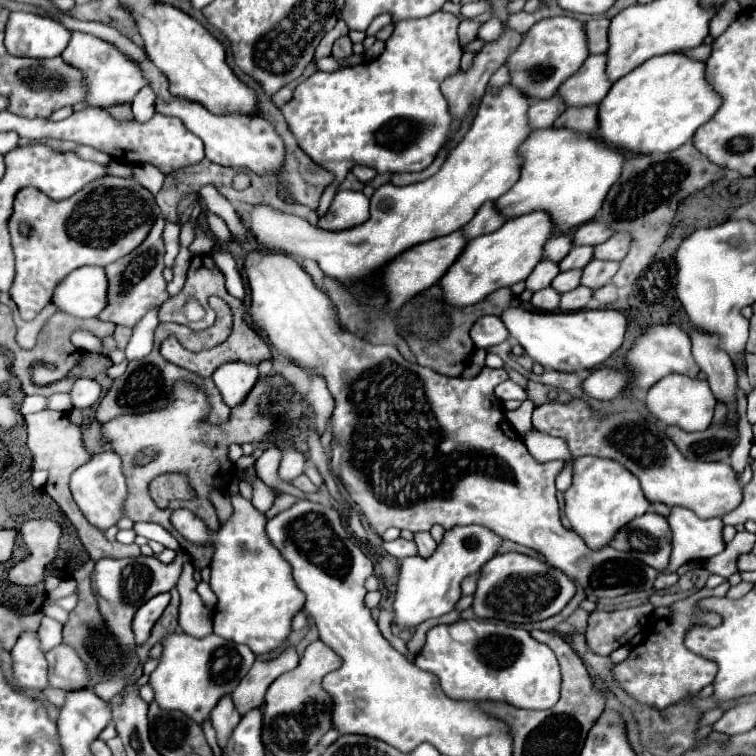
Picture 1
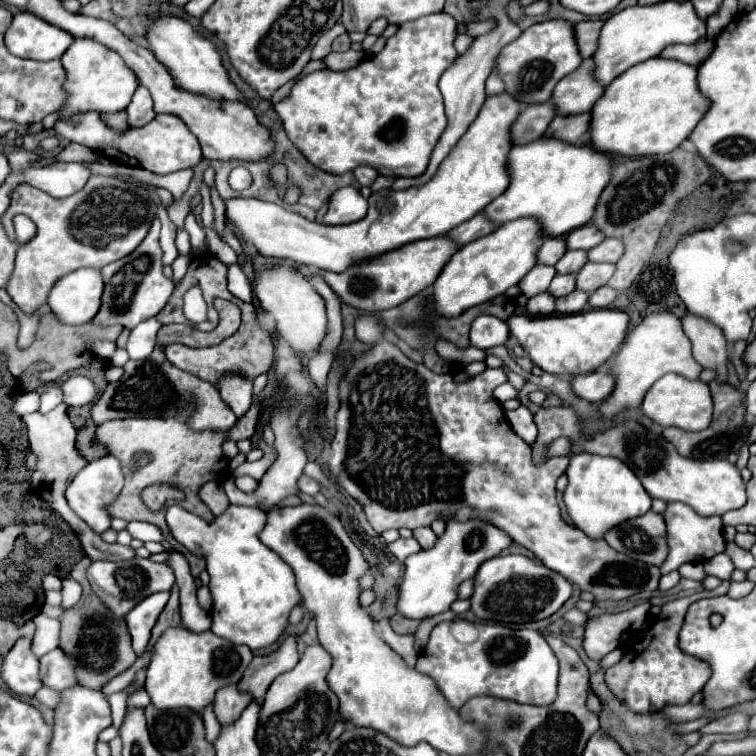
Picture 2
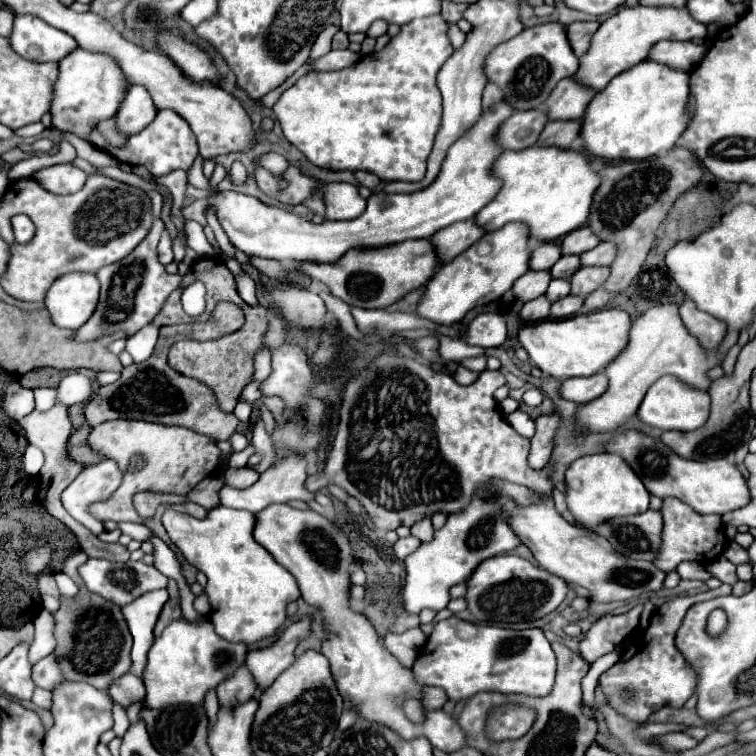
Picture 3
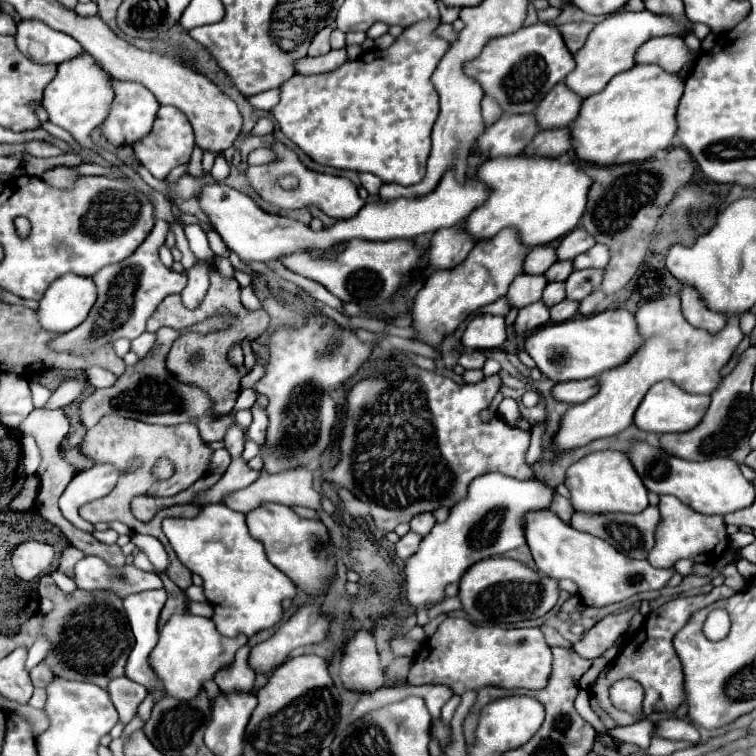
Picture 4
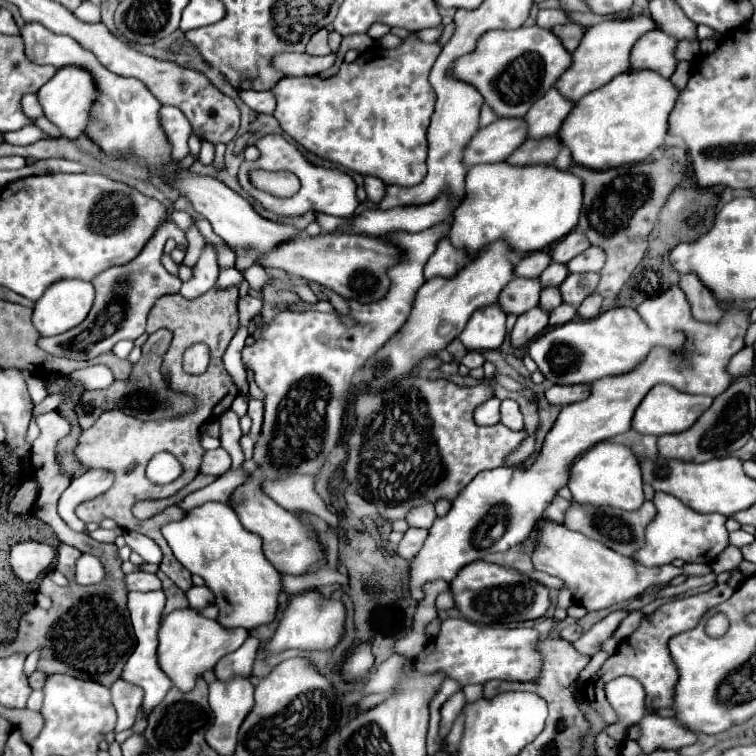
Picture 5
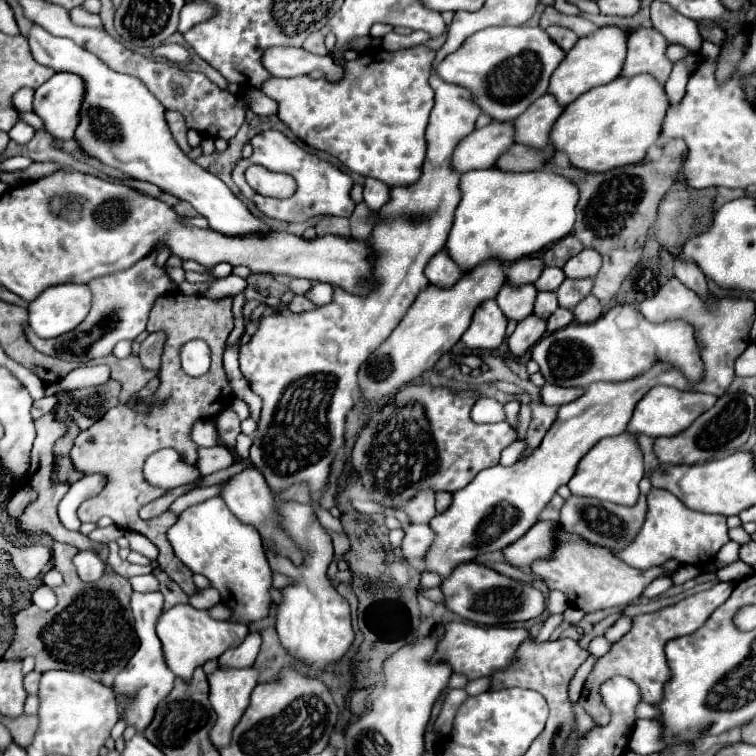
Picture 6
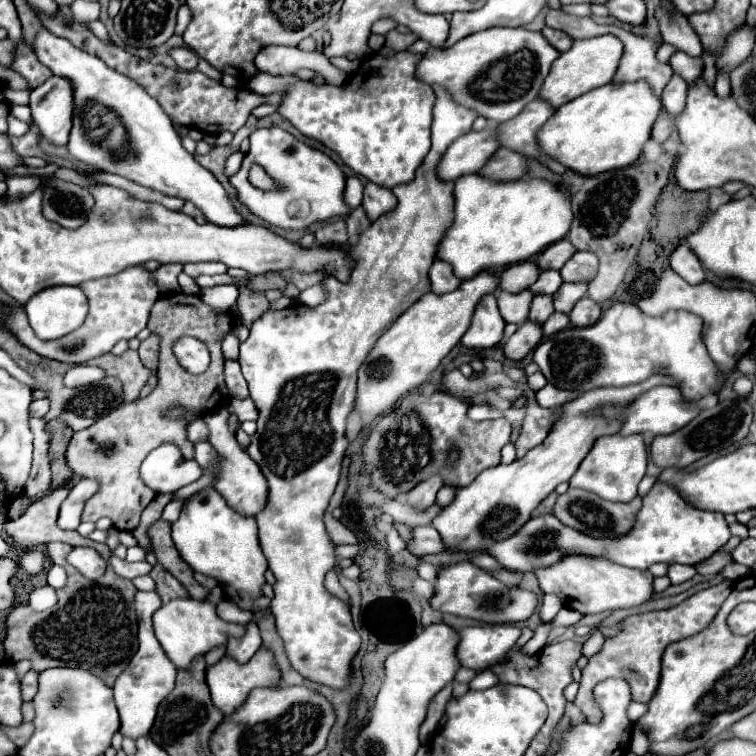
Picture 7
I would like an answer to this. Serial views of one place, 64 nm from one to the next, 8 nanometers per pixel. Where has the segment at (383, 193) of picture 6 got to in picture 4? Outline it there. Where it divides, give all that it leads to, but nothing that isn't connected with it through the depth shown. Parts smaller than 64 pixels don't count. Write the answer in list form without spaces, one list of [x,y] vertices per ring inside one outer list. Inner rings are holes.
[[[360,174],[360,184],[368,190],[370,196],[378,196],[382,180],[378,176],[374,176],[374,174]]]

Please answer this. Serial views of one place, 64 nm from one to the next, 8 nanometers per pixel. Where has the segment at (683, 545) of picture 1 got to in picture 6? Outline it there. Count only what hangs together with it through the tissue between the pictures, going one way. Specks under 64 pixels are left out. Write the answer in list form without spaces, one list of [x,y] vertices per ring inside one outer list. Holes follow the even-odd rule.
[[[652,488],[652,492],[648,494],[648,516],[640,530],[640,536],[634,540],[634,544],[624,548],[624,552],[618,552],[618,556],[626,564],[642,570],[660,566],[672,558],[676,558],[680,564],[706,566],[714,560],[714,556],[726,542],[728,542],[726,516],[700,514],[696,510],[686,508],[672,492]]]

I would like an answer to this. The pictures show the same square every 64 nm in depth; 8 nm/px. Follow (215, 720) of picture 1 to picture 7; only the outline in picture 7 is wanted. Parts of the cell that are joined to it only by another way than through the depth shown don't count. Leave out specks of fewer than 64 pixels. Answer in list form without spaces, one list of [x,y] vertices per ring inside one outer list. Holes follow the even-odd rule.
[[[250,622],[250,624],[246,624],[246,634],[242,638],[228,642],[226,656],[240,664],[246,664],[258,652],[260,644],[262,644],[262,638],[260,638],[258,626],[254,622]]]

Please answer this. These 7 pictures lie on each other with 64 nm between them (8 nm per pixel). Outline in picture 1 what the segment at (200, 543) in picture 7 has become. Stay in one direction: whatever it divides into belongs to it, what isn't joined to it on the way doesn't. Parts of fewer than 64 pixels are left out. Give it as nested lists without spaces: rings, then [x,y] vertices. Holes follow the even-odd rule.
[[[240,494],[232,496],[232,506],[232,518],[222,524],[216,534],[208,532],[204,522],[184,508],[174,510],[172,524],[184,538],[190,540],[190,536],[206,536],[214,546],[210,562],[210,588],[218,596],[218,604],[214,608],[214,634],[236,644],[246,644],[254,654],[266,654],[276,650],[290,636],[292,618],[304,606],[304,594],[292,580],[290,564],[266,536],[266,516],[256,512],[252,502]]]

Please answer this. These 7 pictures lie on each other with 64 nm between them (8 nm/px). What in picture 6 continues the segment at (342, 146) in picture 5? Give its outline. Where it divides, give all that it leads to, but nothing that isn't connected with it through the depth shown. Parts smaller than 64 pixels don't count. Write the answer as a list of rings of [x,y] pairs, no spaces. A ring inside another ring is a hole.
[[[422,44],[396,52],[374,48],[366,50],[356,60],[346,62],[342,76],[344,80],[340,82],[328,82],[326,78],[314,80],[310,76],[272,78],[260,90],[278,102],[278,118],[310,148],[322,150],[338,158],[348,170],[366,178],[376,178],[390,188],[408,186],[420,178],[422,162],[426,158],[424,132],[430,110],[434,106],[434,92],[428,84],[428,76],[434,56],[436,50],[430,50]]]

